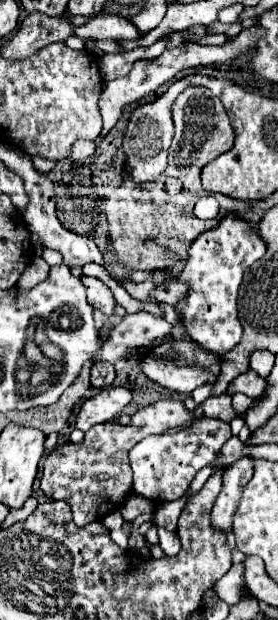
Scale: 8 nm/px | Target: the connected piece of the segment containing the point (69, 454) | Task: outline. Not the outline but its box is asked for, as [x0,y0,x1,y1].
[41,400,193,528]

